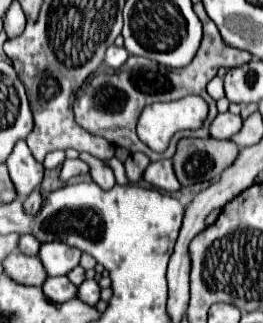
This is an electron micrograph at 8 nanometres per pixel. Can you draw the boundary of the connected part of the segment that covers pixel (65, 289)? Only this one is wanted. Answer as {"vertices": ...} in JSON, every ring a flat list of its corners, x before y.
{"vertices":[[48,277,46,283,42,285,44,295,52,301,52,303,64,303,76,297,78,287,68,279,68,277]]}

